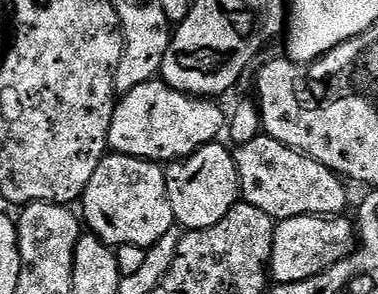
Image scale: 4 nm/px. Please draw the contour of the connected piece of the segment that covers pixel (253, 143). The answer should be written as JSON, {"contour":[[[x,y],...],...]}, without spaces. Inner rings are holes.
{"contour":[[[261,132],[253,140],[235,146],[233,153],[242,201],[253,208],[261,208],[261,212],[270,218],[280,220],[306,214],[326,218],[342,215],[346,211],[343,210],[347,206],[344,179],[308,154],[281,144],[281,140],[273,140]]]}

